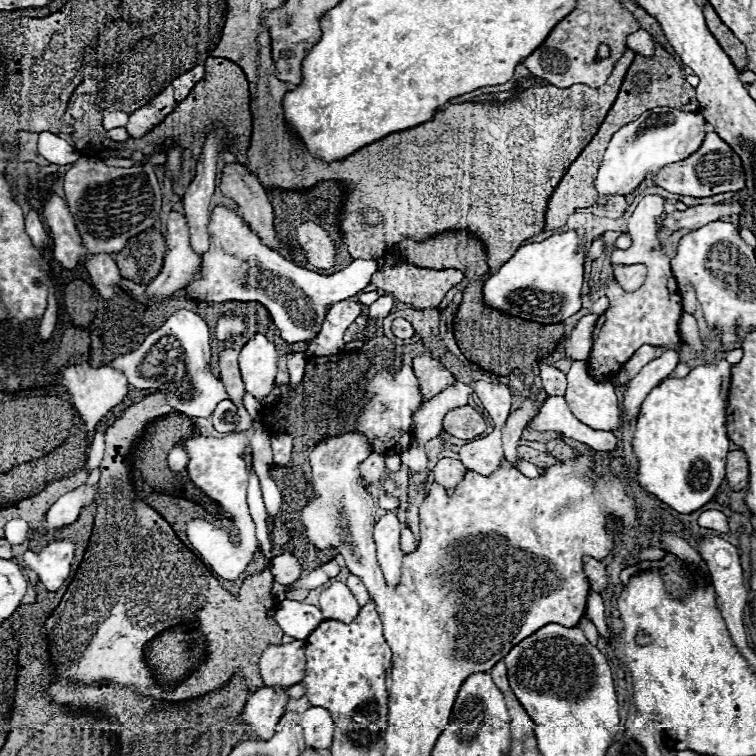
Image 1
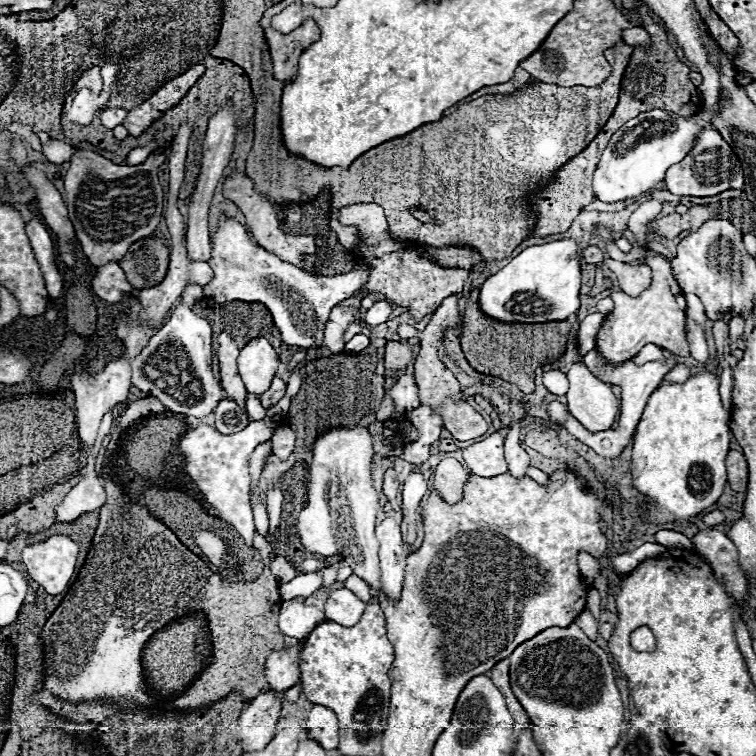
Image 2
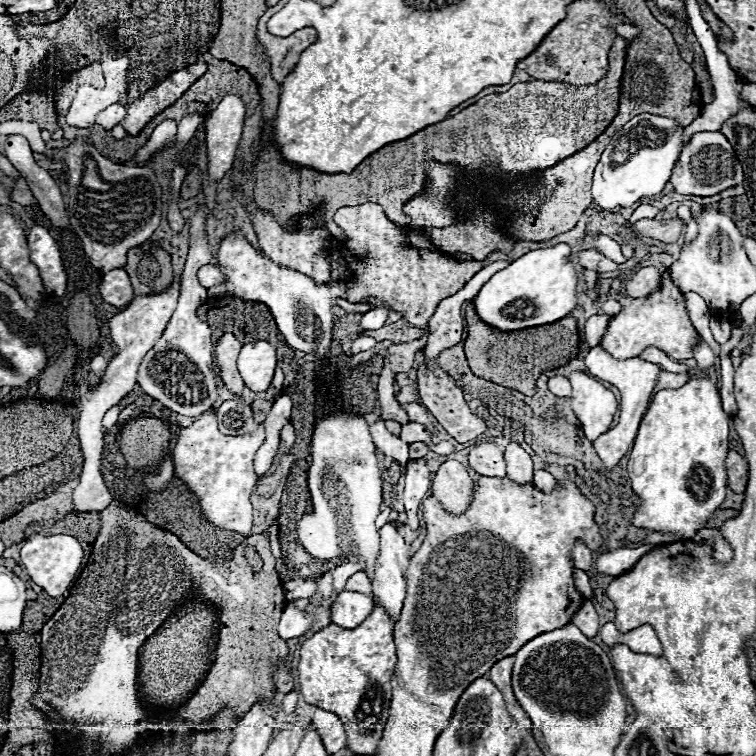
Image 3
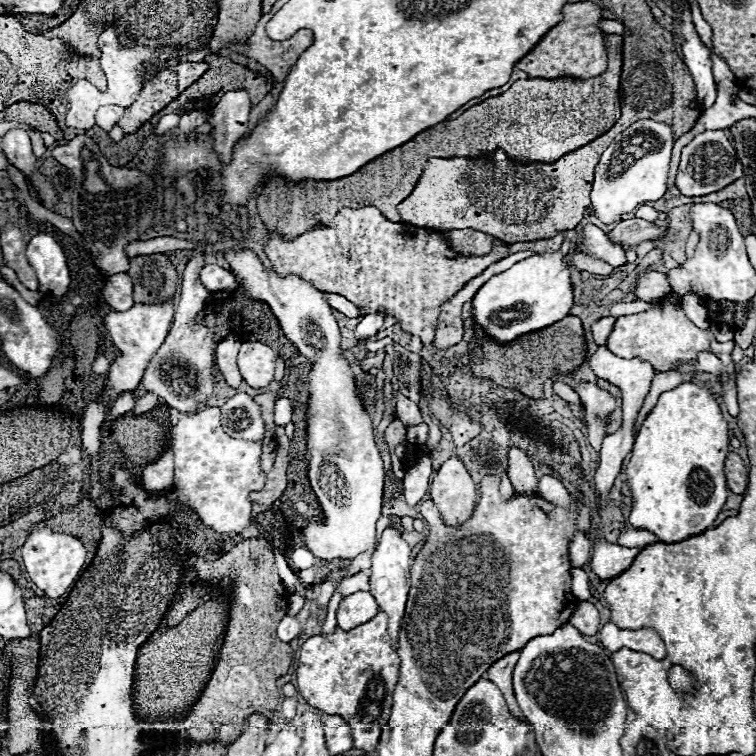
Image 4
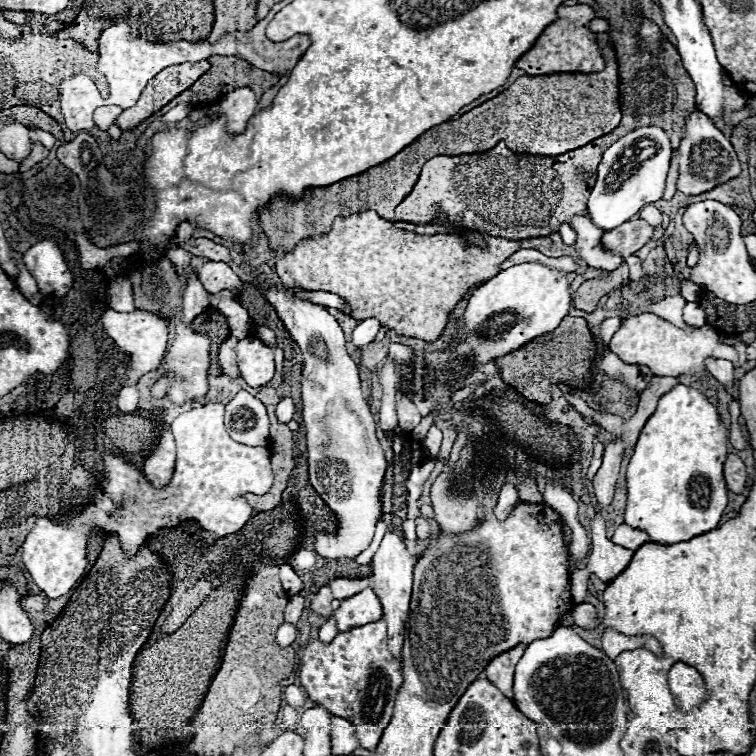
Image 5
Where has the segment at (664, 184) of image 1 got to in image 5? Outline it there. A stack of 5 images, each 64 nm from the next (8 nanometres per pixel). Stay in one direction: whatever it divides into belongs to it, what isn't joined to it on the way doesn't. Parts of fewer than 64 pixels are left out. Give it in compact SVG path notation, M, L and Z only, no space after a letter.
M694 110L688 116L686 134L684 134L682 142L680 142L678 164L680 164L678 190L684 192L686 196L696 196L696 194L708 192L708 190L712 190L712 188L736 178L742 172L732 144L724 138L724 134L716 126L710 124L708 116L702 114L700 110Z

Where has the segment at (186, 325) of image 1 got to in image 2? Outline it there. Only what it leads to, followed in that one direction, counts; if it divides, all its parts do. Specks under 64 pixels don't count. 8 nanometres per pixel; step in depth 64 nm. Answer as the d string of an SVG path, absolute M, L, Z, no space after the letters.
M188 284L182 292L182 304L176 306L170 320L150 338L148 346L130 360L132 384L156 396L166 408L176 414L194 418L208 416L222 400L222 386L212 372L212 330L210 324L196 316L190 306L202 298L202 286Z

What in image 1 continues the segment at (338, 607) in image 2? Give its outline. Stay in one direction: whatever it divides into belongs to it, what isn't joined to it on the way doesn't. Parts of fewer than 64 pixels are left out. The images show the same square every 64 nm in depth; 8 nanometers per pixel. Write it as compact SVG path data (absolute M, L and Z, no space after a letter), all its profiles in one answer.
M332 582L320 594L320 612L326 620L350 622L358 614L360 606L344 582Z

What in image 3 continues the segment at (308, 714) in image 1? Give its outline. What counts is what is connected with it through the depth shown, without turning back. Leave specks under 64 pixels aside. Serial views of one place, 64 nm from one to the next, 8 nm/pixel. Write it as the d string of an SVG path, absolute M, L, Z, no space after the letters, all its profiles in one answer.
M316 708L314 716L312 716L312 726L318 732L318 736L324 742L324 748L334 754L342 748L346 748L346 732L344 732L344 724L332 714L326 712L322 708Z

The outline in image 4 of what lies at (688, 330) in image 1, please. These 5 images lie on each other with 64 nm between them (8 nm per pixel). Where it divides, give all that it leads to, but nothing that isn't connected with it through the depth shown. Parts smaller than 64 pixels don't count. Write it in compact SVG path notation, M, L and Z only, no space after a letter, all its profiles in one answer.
M700 352L698 360L696 360L696 370L700 372L710 372L716 376L722 376L724 372L724 364L712 354L712 352Z

